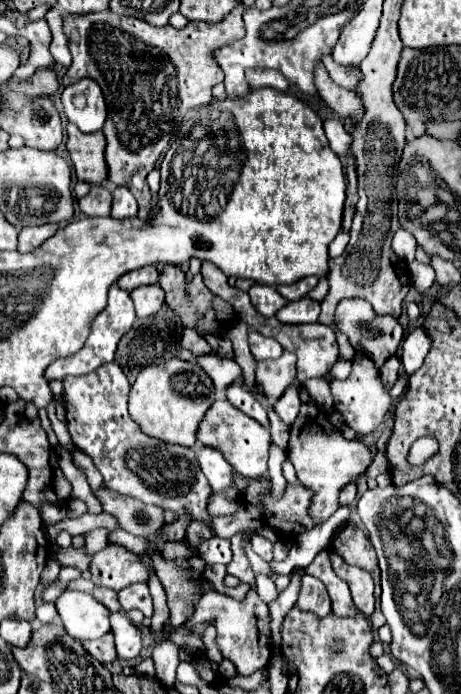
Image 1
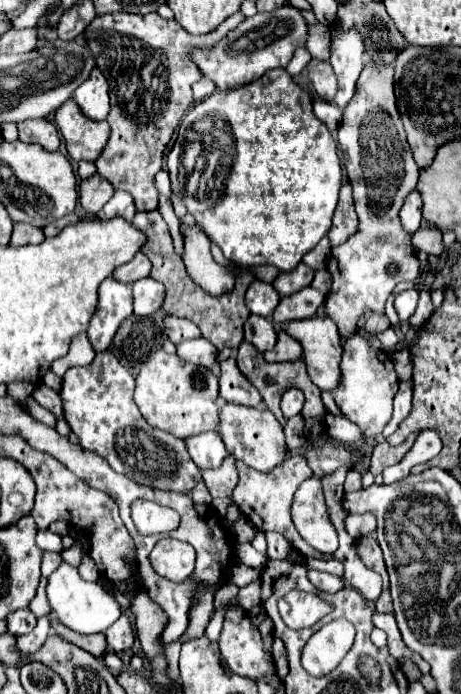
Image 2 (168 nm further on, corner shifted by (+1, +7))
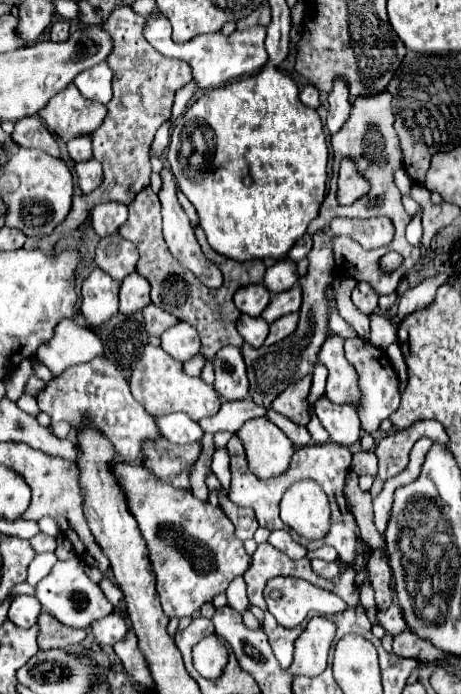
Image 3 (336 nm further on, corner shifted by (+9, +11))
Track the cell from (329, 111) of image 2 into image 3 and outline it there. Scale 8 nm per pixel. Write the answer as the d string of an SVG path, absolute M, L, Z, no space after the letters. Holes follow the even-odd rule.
M306 85L306 87L300 91L300 99L302 99L308 107L312 107L312 109L316 109L316 107L320 105L318 89L314 89L314 85Z

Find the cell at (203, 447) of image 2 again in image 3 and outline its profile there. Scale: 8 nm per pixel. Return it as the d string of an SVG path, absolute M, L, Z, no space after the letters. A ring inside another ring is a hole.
M174 413L174 415L162 415L156 419L158 431L164 439L170 443L196 443L202 439L202 429L196 421L186 417L186 413Z

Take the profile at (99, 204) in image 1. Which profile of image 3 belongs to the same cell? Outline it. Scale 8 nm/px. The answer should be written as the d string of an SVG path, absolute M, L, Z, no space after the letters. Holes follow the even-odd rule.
M96 159L76 163L76 173L78 173L78 185L82 193L90 193L102 183L102 165Z

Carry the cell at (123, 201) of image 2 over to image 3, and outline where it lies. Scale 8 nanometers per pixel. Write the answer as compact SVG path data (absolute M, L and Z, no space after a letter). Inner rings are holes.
M102 203L102 205L96 205L90 213L92 217L92 225L94 225L94 231L98 233L98 237L106 237L106 235L112 235L118 231L118 227L126 221L128 217L128 209L126 205L122 203Z

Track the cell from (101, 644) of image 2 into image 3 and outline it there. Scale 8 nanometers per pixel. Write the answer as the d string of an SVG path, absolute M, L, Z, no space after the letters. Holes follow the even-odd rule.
M42 611L38 617L38 647L40 649L68 649L70 645L82 643L86 637L84 629L66 627L56 621L50 613Z

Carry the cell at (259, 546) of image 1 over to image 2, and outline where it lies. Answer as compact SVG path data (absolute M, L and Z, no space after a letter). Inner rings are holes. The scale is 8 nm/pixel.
M266 531L266 543L268 543L268 557L270 559L286 559L290 551L290 543L284 539L284 535L276 531Z

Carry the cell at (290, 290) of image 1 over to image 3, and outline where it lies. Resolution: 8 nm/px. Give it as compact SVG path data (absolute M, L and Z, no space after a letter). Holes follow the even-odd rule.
M280 259L276 265L272 265L266 271L266 277L264 277L264 285L270 293L288 291L296 283L298 283L298 271L292 259Z

